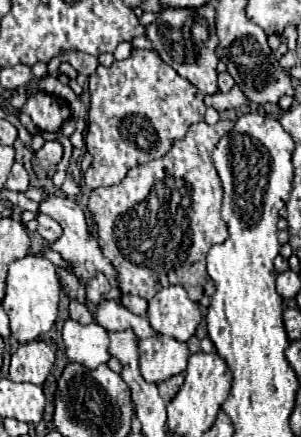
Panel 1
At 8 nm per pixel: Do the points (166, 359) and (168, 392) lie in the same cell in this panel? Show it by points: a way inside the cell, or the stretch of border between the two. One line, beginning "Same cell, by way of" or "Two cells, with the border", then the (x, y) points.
Two cells, with the border (156, 384), (161, 383), (161, 381), (165, 381), (165, 379), (169, 379), (169, 377), (174, 377), (178, 374), (184, 374)

